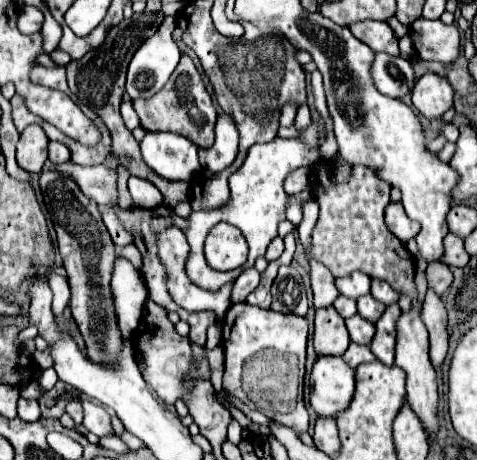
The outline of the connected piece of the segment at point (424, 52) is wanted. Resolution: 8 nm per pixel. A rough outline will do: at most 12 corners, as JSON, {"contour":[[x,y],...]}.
{"contour":[[419,18],[409,36],[421,60],[453,62],[459,30]]}

